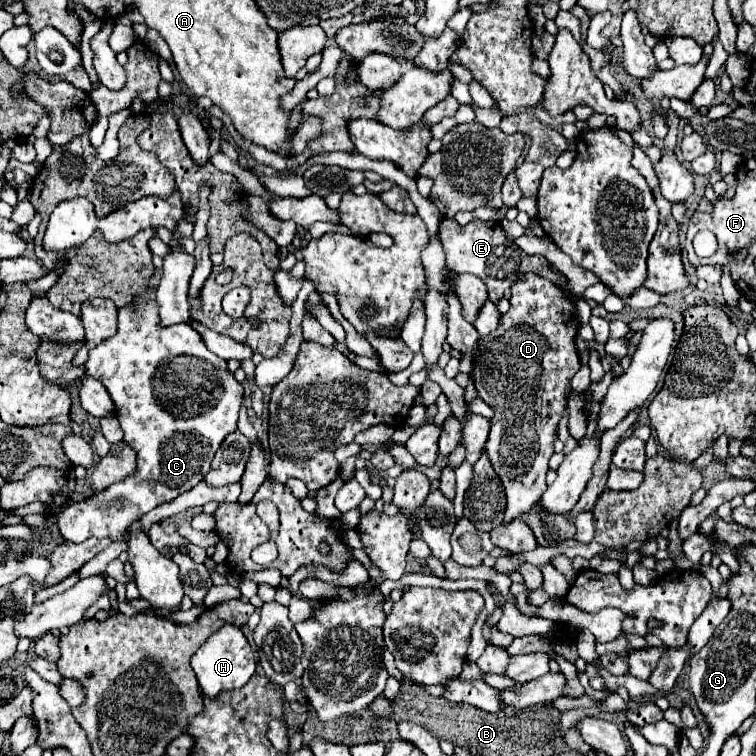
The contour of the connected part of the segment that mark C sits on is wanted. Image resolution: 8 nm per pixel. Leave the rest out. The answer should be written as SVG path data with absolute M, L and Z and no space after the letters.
M143 300L119 308L119 330L109 340L97 344L85 362L85 374L97 378L109 392L115 404L115 418L123 430L123 442L137 452L137 470L123 482L111 484L99 494L81 502L69 502L69 508L57 512L61 536L67 542L79 544L87 538L109 538L125 542L125 534L133 522L163 502L175 500L179 494L197 486L211 468L211 460L221 446L221 440L237 428L239 404L243 386L227 370L227 362L209 352L201 336L189 324L161 326L157 324L157 302Z

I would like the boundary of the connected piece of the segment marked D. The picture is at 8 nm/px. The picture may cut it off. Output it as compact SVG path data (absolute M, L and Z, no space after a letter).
M527 272L511 286L509 304L511 308L499 318L499 326L485 338L479 338L473 352L477 396L493 408L485 450L505 486L505 522L523 516L547 488L545 474L553 454L557 424L565 414L571 378L581 368L575 348L579 320L565 288Z

